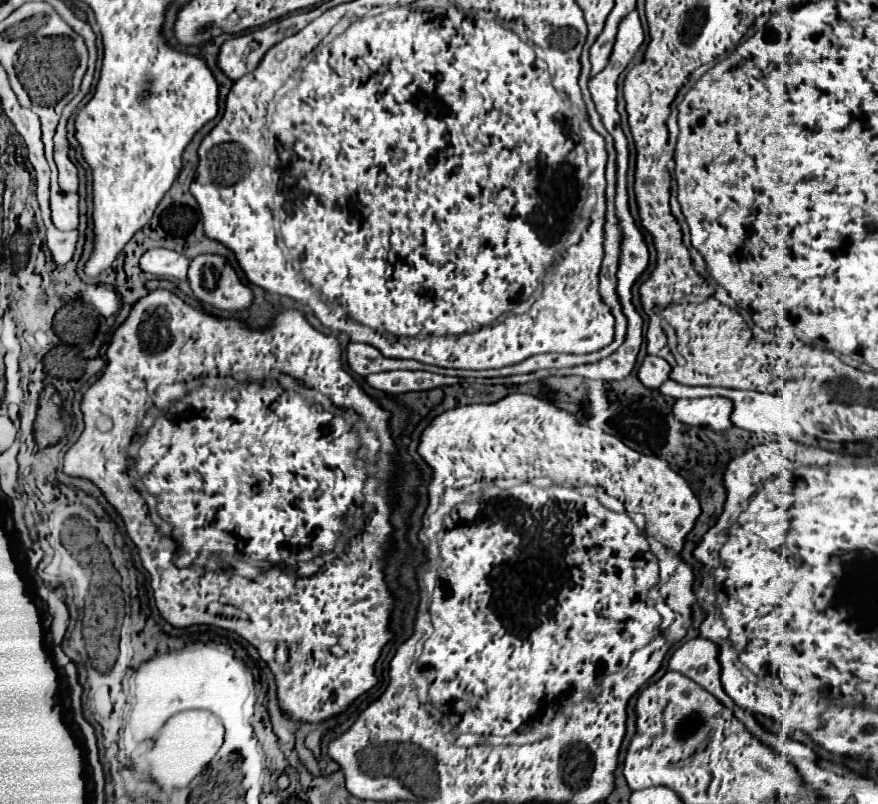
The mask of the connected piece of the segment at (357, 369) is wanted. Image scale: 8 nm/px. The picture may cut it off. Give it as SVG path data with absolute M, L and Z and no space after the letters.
M348 343L346 347L346 359L350 369L356 375L370 375L370 373L382 373L382 371L394 371L394 369L422 369L424 363L418 361L404 361L404 359L388 359L372 345L364 343Z

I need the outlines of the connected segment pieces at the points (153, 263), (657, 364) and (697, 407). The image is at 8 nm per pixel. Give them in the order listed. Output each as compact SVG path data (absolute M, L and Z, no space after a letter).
M150 249L140 259L140 267L144 273L180 281L186 281L188 263L190 261L184 255L170 249Z
M646 355L640 371L638 371L638 377L640 381L650 387L650 389L658 389L664 381L670 379L670 371L672 367L668 365L668 361L664 361L662 357L652 357L652 355Z
M704 397L704 399L678 399L674 405L674 417L686 425L708 427L714 431L726 431L734 423L730 421L730 413L734 411L734 403L726 397Z

